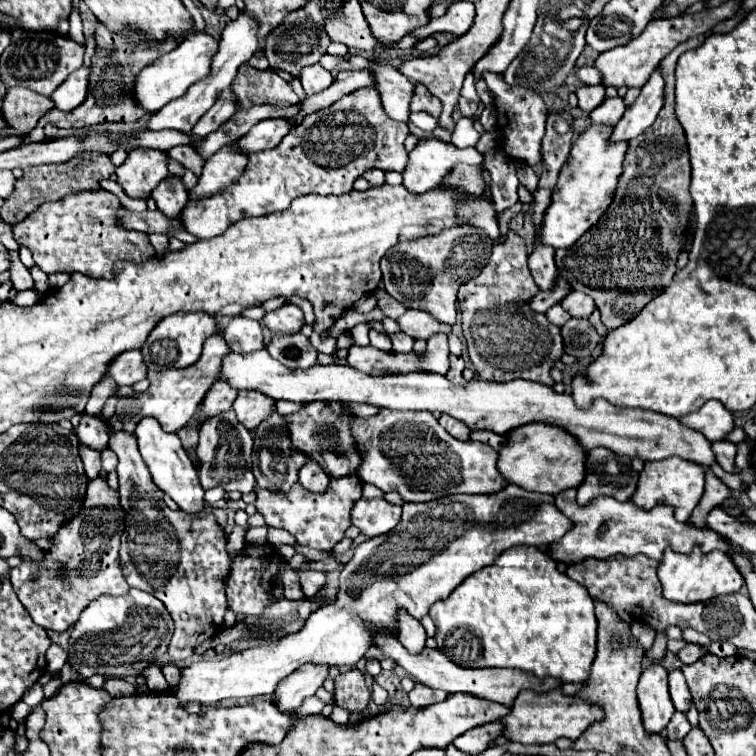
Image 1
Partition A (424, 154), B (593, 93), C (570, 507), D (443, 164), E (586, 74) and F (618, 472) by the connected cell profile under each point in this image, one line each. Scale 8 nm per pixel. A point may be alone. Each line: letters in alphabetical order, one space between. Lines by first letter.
A D
B
C
E
F

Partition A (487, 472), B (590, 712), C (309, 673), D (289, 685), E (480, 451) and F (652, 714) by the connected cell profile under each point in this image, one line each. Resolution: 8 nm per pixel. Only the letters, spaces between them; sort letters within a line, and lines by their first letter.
A E
B
C D
F

